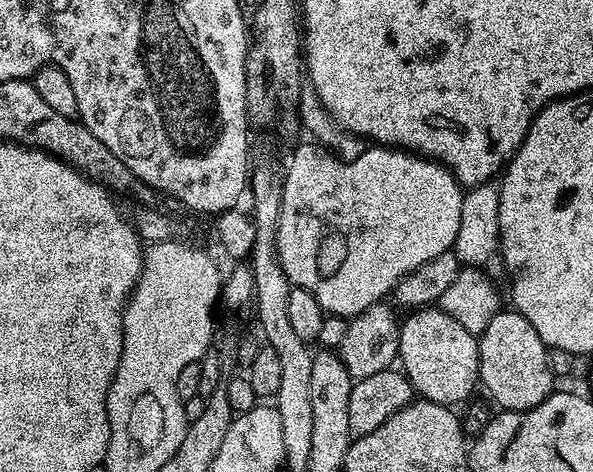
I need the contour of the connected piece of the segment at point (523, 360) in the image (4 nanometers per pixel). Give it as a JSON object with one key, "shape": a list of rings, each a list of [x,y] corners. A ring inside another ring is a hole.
{"shape":[[[501,309],[478,336],[480,344],[480,383],[506,411],[525,411],[538,405],[554,390],[554,376],[548,364],[548,346],[538,337],[538,329],[515,309]]]}

